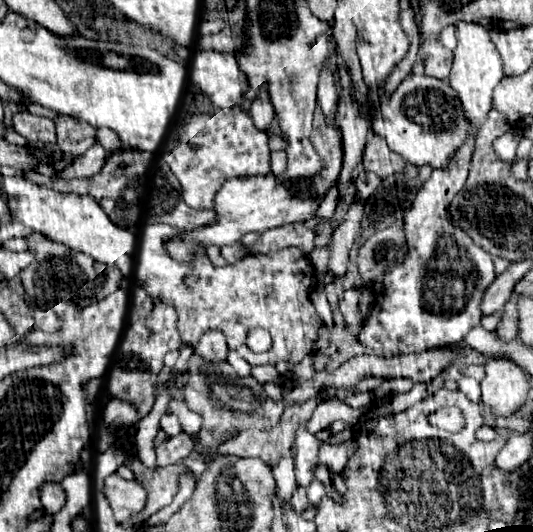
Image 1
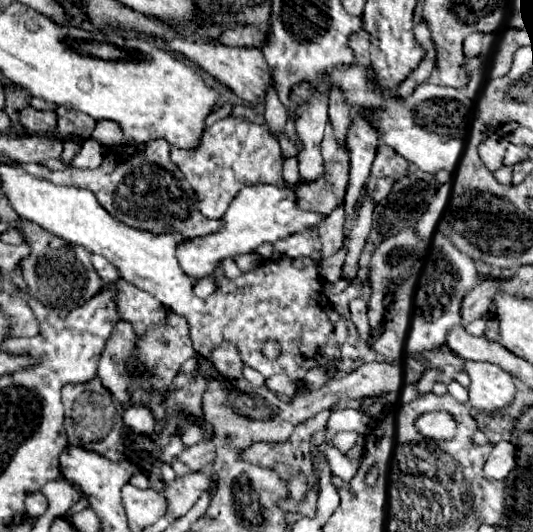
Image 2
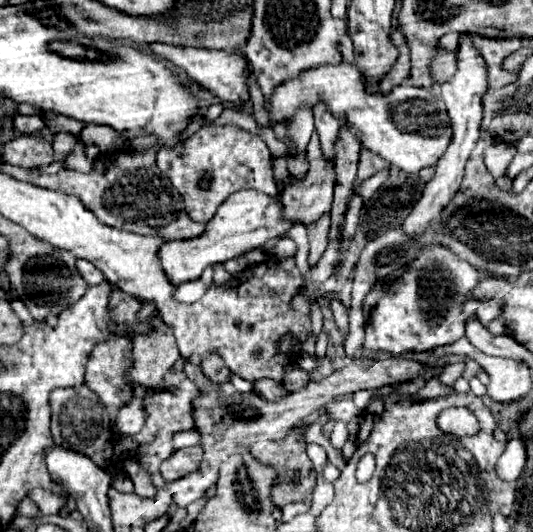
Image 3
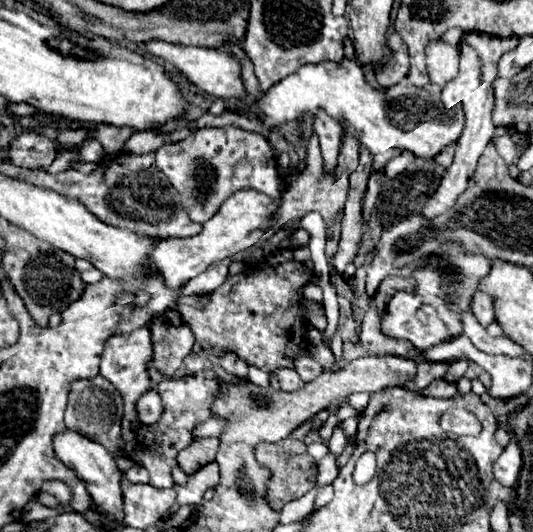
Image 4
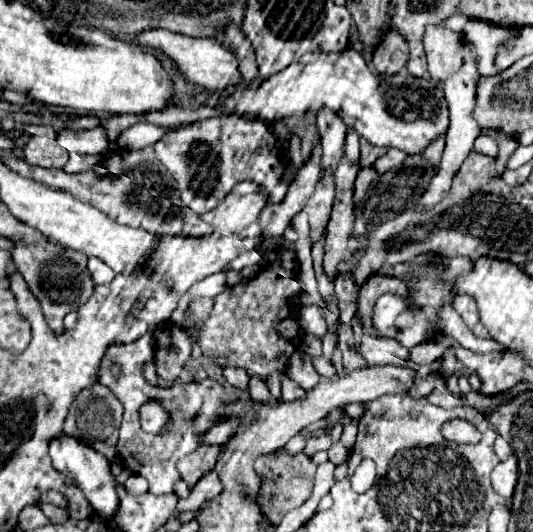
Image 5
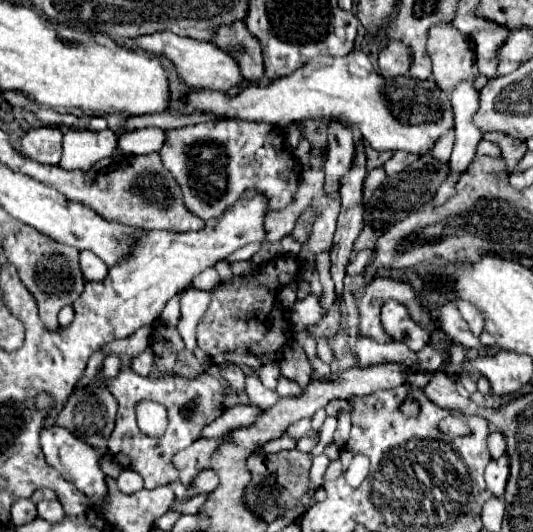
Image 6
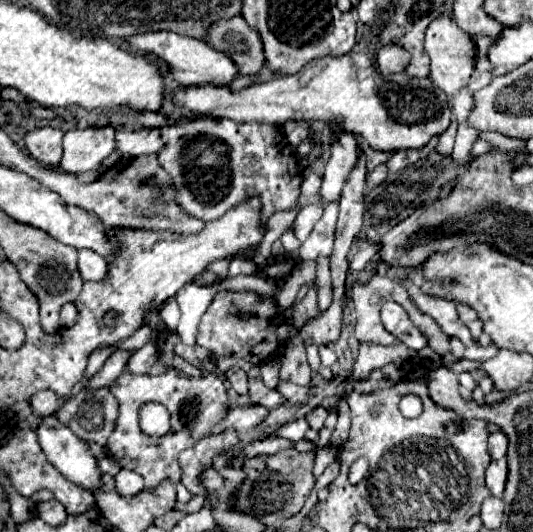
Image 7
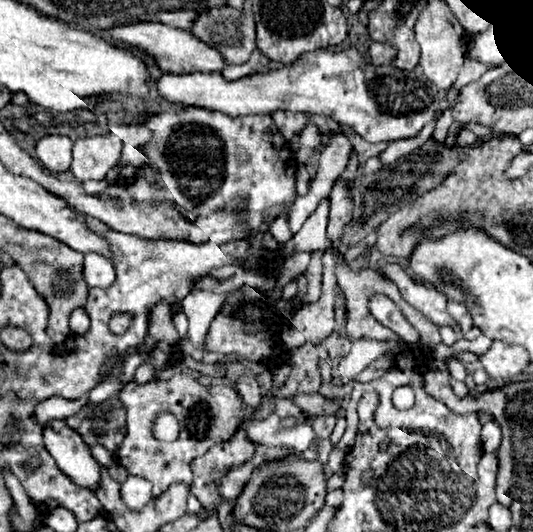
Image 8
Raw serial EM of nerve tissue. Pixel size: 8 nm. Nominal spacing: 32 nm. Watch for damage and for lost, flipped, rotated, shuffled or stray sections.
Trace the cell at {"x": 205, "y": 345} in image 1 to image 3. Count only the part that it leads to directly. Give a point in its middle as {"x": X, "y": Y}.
{"x": 215, "y": 371}

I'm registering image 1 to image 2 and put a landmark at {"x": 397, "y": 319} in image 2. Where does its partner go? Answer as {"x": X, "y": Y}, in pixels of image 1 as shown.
{"x": 386, "y": 310}

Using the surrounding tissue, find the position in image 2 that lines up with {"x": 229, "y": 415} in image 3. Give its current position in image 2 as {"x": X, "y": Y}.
{"x": 245, "y": 411}

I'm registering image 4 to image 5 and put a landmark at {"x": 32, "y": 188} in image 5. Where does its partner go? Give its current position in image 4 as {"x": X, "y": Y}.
{"x": 19, "y": 189}

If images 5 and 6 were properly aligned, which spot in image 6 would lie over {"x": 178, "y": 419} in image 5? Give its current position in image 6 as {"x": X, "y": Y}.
{"x": 172, "y": 415}

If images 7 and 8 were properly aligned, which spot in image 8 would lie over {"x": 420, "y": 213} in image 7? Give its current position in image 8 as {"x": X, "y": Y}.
{"x": 412, "y": 206}

